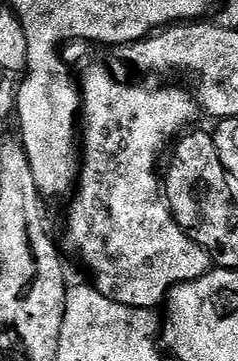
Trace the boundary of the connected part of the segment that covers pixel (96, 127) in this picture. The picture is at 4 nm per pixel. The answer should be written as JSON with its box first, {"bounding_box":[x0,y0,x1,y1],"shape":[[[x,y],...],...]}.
{"bounding_box":[65,64,211,310],"shape":[[[90,64],[85,74],[81,77],[81,101],[83,106],[83,120],[79,125],[79,149],[83,156],[79,161],[79,176],[75,182],[75,192],[72,194],[73,202],[69,205],[69,218],[65,221],[65,241],[69,244],[69,249],[77,253],[77,257],[89,268],[92,284],[107,299],[115,299],[115,303],[123,303],[127,307],[139,307],[140,309],[156,310],[168,298],[169,292],[177,285],[182,285],[188,281],[194,281],[208,273],[211,268],[211,258],[209,252],[199,243],[195,243],[179,227],[179,223],[173,217],[173,212],[169,209],[169,203],[162,196],[163,181],[157,177],[157,164],[161,161],[161,152],[165,149],[165,144],[176,142],[190,128],[189,125],[199,114],[199,106],[196,96],[188,88],[185,89],[148,89],[145,85],[128,85],[125,81],[120,81],[111,70],[105,65]]]}

